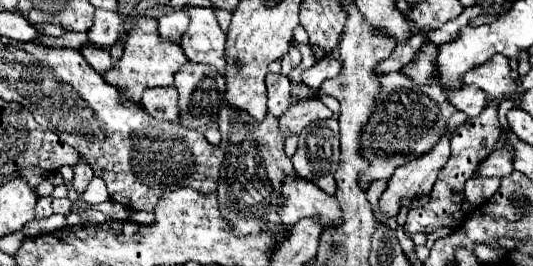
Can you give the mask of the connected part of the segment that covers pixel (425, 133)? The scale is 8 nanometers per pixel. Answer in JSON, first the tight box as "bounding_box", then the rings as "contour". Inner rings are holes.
{"bounding_box":[362,73,466,189],"contour":[[[402,73],[382,75],[382,93],[378,95],[374,117],[362,131],[362,157],[370,161],[370,169],[362,173],[362,187],[368,189],[376,179],[390,179],[396,167],[430,151],[444,133],[454,133],[466,119],[466,113],[448,103],[442,87],[414,85]]]}

